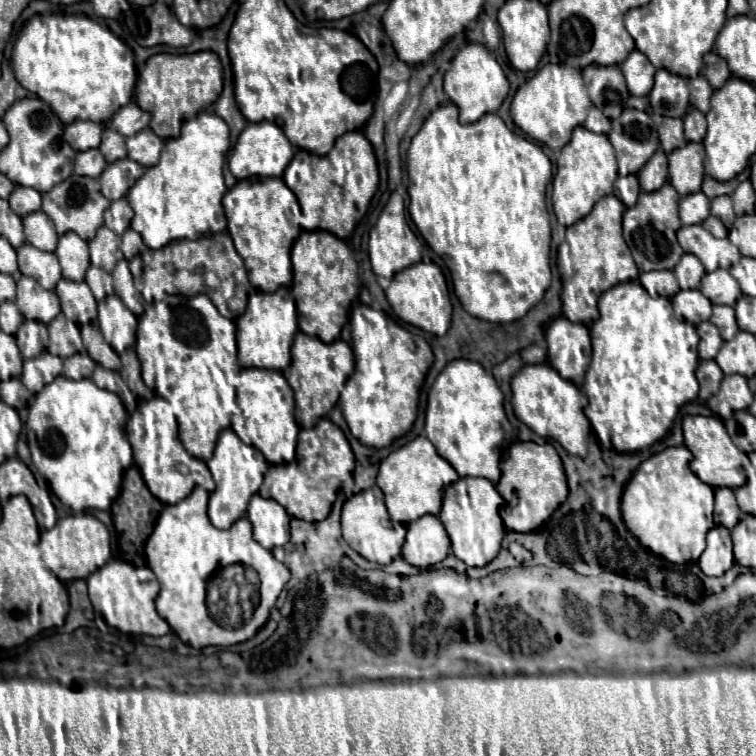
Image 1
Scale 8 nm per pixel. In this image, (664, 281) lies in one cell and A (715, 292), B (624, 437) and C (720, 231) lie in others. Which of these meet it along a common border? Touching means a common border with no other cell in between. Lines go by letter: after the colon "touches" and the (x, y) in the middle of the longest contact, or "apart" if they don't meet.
A: apart
B: touches (649, 293)
C: apart

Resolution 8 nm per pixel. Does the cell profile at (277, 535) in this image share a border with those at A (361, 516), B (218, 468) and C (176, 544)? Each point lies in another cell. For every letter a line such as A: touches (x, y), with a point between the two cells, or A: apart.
A: apart
B: touches (248, 502)
C: touches (253, 535)

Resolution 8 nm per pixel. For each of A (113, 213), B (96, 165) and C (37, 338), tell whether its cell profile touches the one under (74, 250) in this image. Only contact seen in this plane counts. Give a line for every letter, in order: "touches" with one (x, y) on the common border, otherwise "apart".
A: apart
B: apart
C: apart

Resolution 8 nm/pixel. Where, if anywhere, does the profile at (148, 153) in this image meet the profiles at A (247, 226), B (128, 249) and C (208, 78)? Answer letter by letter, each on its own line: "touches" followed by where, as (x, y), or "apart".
A: apart
B: apart
C: touches (156, 133)

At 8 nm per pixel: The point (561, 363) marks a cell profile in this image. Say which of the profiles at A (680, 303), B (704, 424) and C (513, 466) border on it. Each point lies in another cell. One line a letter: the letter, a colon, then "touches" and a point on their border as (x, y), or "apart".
A: apart
B: apart
C: apart

